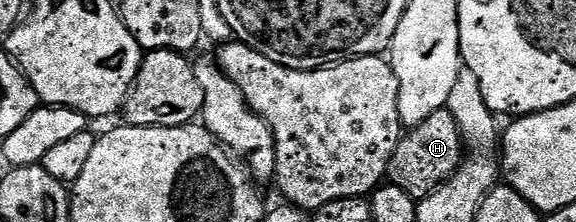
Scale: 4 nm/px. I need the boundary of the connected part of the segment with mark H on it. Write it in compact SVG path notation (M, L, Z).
M448 110L437 111L428 117L428 121L420 121L420 125L409 128L396 145L396 153L392 153L392 161L388 161L386 179L389 186L404 189L416 201L426 199L440 184L453 177L462 165L464 144L462 134Z

